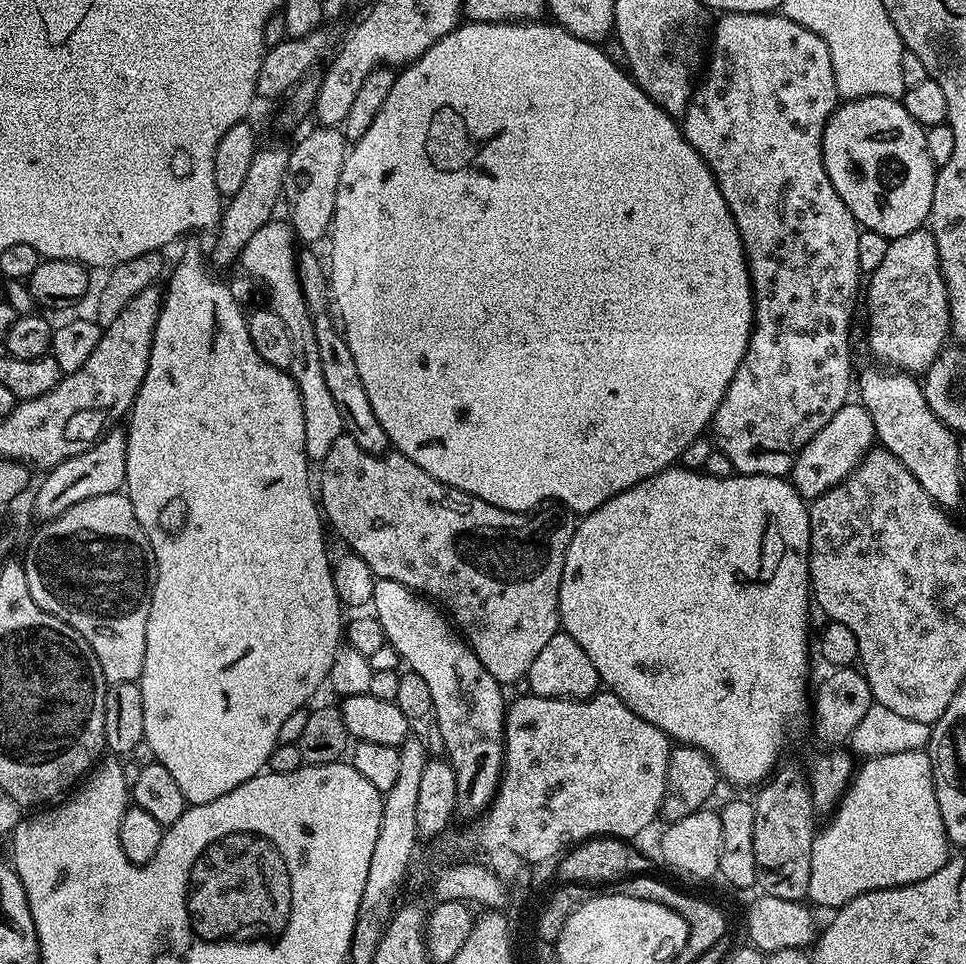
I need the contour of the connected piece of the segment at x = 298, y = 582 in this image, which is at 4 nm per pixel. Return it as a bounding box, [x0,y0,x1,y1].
[124,252,342,805]

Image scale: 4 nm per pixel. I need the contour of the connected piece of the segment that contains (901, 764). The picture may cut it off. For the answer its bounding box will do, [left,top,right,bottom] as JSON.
[807,750,950,910]

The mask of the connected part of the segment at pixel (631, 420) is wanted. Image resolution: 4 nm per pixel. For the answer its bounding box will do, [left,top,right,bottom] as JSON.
[330,22,756,514]

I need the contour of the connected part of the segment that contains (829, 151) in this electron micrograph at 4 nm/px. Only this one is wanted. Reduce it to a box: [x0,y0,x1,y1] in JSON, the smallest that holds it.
[824,96,938,238]

